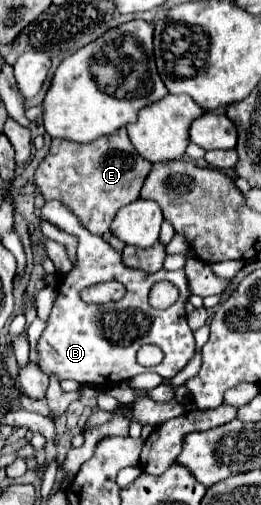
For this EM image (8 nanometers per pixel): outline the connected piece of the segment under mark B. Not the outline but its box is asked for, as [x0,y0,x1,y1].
[36,202,196,388]

